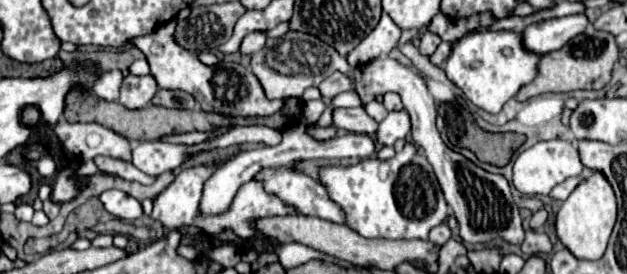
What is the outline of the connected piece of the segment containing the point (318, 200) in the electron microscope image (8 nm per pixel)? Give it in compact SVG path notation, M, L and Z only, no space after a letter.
M268 168L256 178L264 182L268 192L280 196L298 212L336 224L346 224L346 212L328 196L328 190L320 182L312 180L304 172L292 168Z

